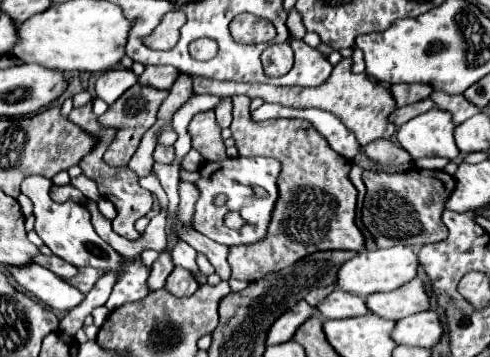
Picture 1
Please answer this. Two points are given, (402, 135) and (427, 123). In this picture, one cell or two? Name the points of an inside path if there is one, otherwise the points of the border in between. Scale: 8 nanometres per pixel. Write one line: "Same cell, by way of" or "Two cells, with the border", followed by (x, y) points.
Same cell, by way of (414, 127)

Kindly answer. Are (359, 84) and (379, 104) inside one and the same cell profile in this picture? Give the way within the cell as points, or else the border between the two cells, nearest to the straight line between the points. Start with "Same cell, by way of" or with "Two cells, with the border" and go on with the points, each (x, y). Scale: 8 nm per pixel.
Same cell, by way of (371, 93)

